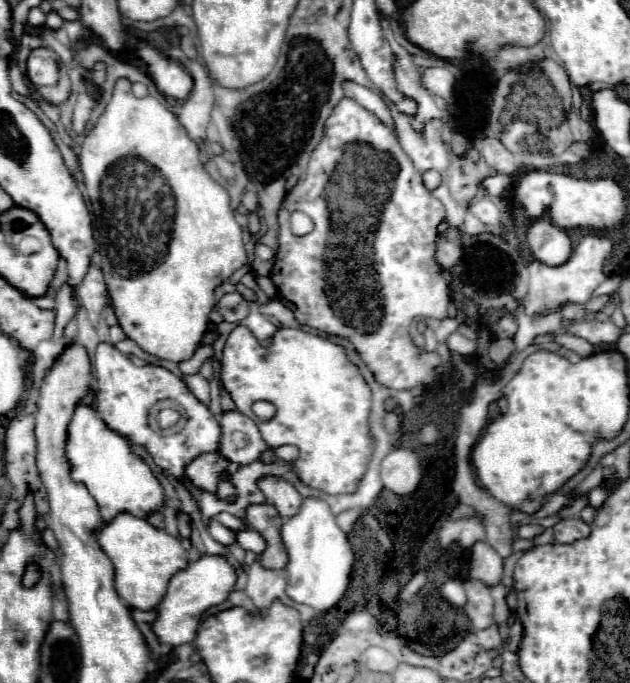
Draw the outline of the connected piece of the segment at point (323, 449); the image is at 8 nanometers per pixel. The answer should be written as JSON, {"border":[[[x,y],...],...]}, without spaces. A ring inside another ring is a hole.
{"border":[[[238,325],[230,333],[224,347],[222,385],[232,395],[238,411],[252,417],[258,423],[258,429],[268,445],[276,447],[276,445],[292,443],[300,447],[296,469],[306,485],[332,495],[348,493],[356,489],[356,483],[364,475],[374,447],[368,435],[368,413],[372,405],[372,395],[358,367],[354,367],[346,359],[346,351],[340,345],[332,343],[326,337],[310,335],[302,329],[280,329],[274,335],[272,343],[264,347],[256,341],[256,337],[246,327]],[[256,401],[270,401],[278,409],[278,417],[272,417],[270,421],[260,421],[252,411],[252,403]]]}

